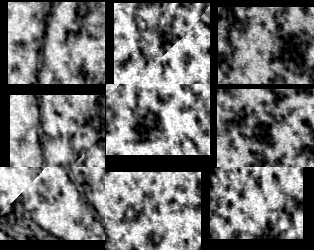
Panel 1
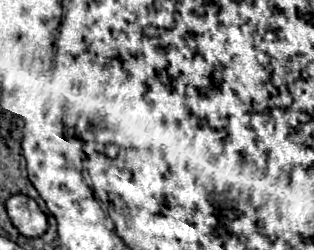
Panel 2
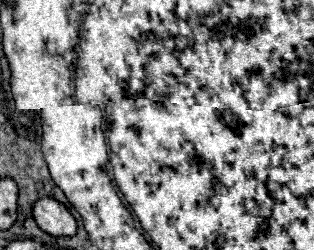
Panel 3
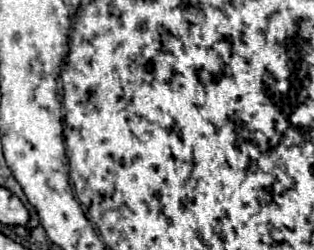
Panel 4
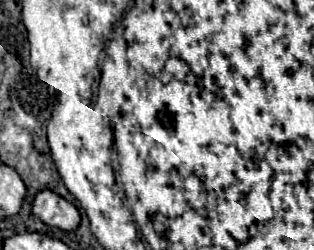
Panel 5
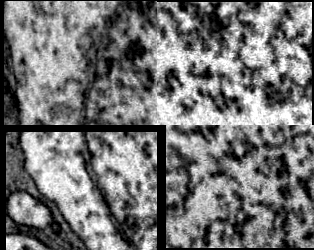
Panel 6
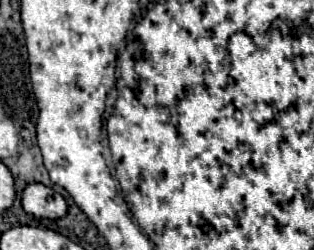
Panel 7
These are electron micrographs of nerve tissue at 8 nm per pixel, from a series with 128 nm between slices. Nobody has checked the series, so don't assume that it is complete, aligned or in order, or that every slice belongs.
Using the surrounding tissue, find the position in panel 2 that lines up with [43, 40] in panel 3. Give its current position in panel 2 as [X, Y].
[28, 21]

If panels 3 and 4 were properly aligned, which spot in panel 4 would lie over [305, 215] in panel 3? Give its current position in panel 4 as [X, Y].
[253, 225]

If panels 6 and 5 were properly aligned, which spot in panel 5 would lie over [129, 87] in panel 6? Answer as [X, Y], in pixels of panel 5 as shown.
[149, 85]

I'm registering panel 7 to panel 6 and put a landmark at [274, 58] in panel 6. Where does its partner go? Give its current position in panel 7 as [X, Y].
[292, 59]

